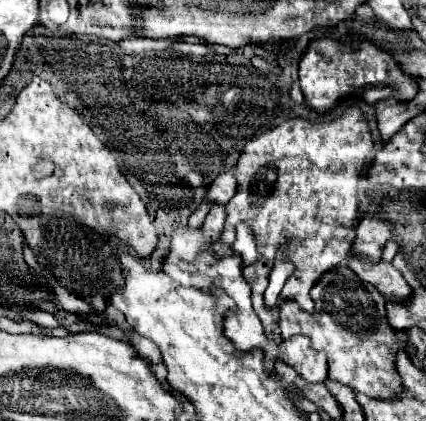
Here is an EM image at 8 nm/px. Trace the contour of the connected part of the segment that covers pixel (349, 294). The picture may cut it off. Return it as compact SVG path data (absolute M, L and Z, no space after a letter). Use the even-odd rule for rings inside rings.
M277 252L275 264L269 272L269 286L263 294L265 306L279 306L279 328L283 338L303 334L311 338L315 350L323 350L329 362L329 378L351 386L371 398L387 398L399 392L399 378L379 378L379 376L399 376L393 364L393 356L399 348L405 348L405 340L395 340L393 328L385 318L383 296L375 286L369 286L357 278L349 268L337 266L323 274L311 288L311 298L315 302L315 312L309 314L299 308L293 300L281 300L281 288L289 278L291 262L285 252ZM389 332L389 334L387 334Z

